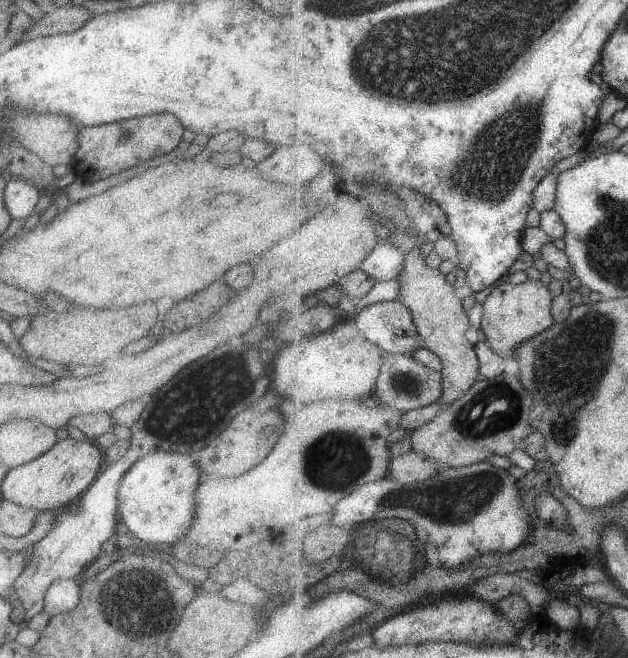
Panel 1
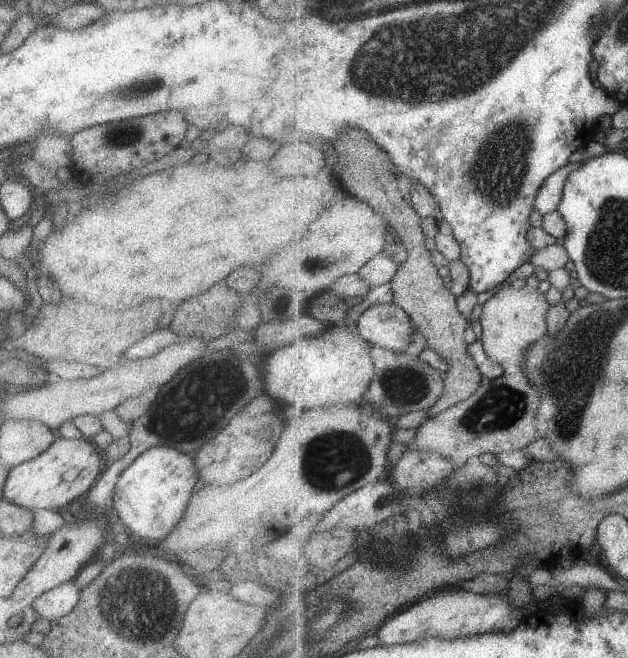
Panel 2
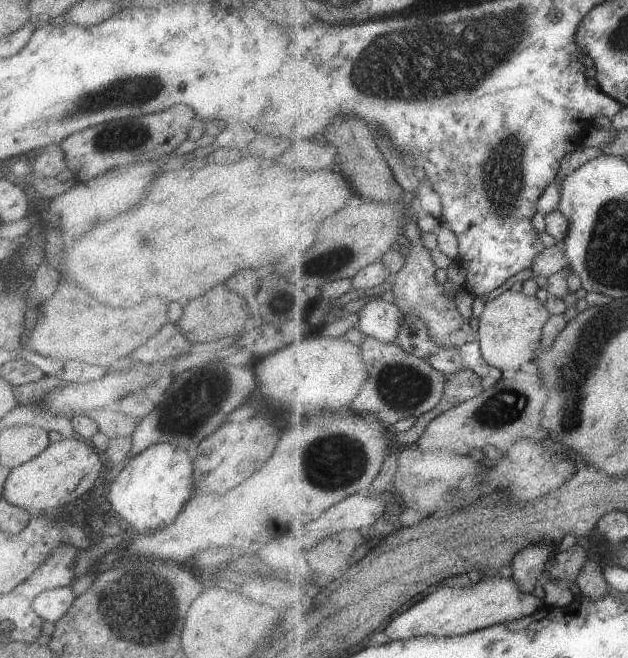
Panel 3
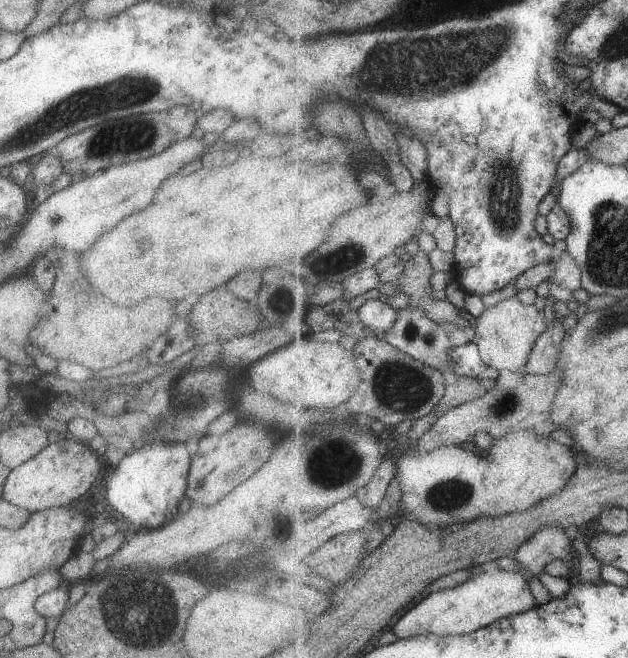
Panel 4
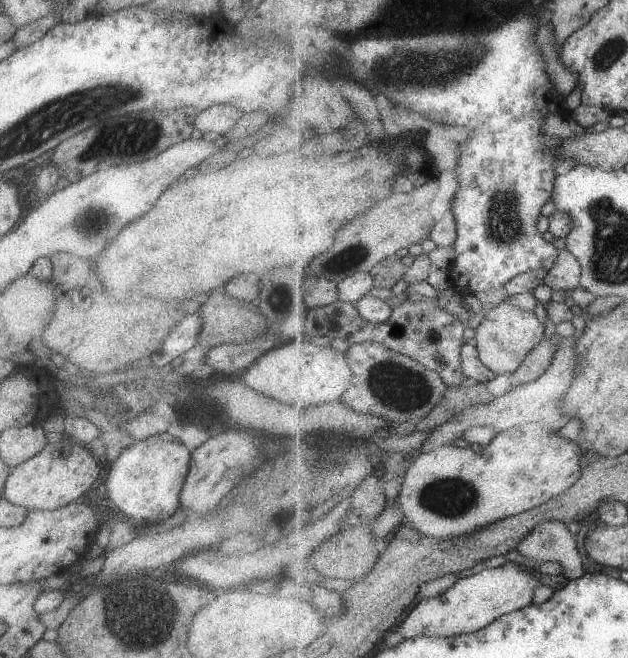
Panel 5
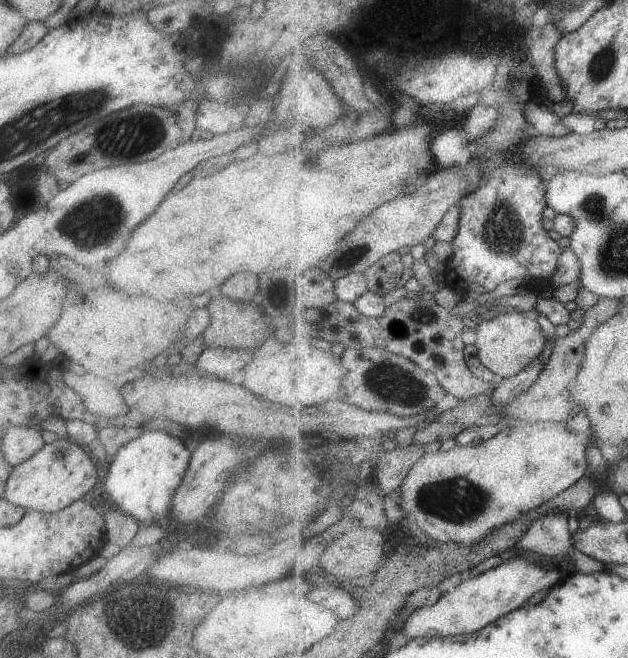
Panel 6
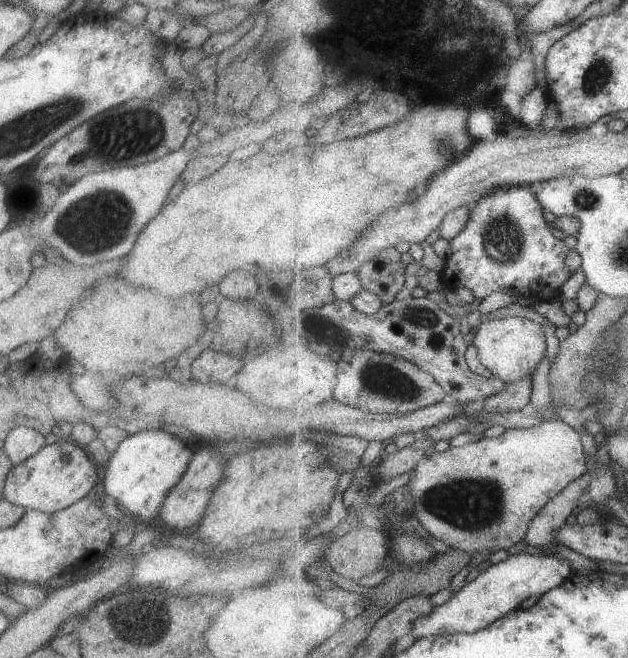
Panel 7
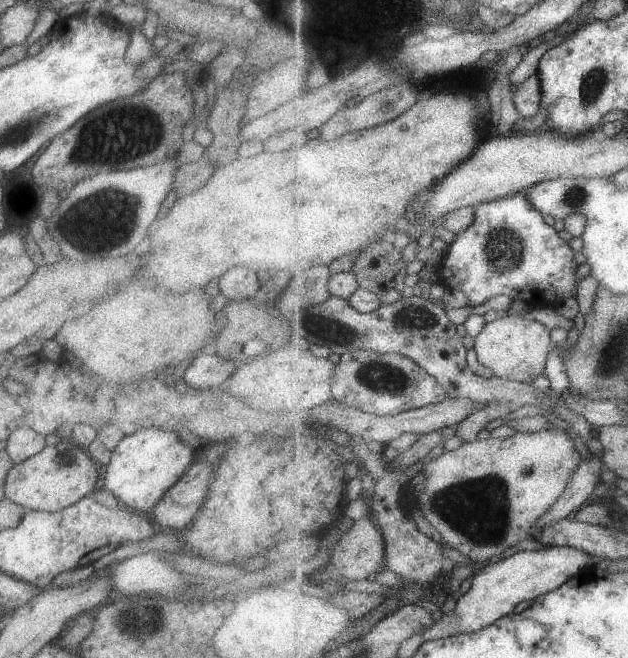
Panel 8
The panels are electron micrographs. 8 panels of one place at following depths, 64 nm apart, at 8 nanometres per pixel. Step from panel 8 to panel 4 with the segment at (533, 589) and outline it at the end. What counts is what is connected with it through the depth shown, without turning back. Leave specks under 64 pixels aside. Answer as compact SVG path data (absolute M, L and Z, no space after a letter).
M485 567L482 573L469 576L469 578L459 584L459 586L426 593L420 598L417 604L401 613L395 619L391 629L399 639L429 633L442 637L471 634L476 630L492 625L502 618L527 613L528 610L533 609L534 606L537 605L537 602L535 602L535 596L533 596L533 592L531 592L527 581L523 573L498 569L496 567Z

